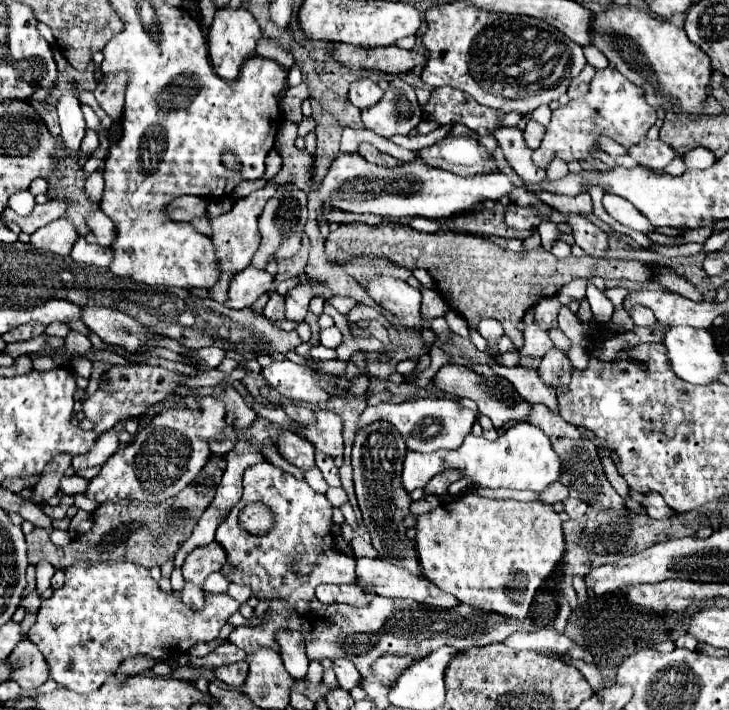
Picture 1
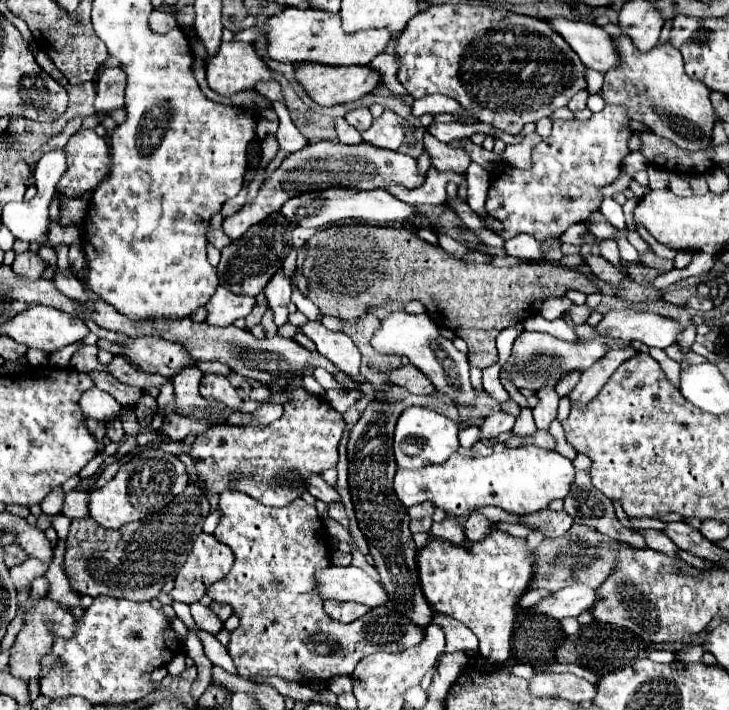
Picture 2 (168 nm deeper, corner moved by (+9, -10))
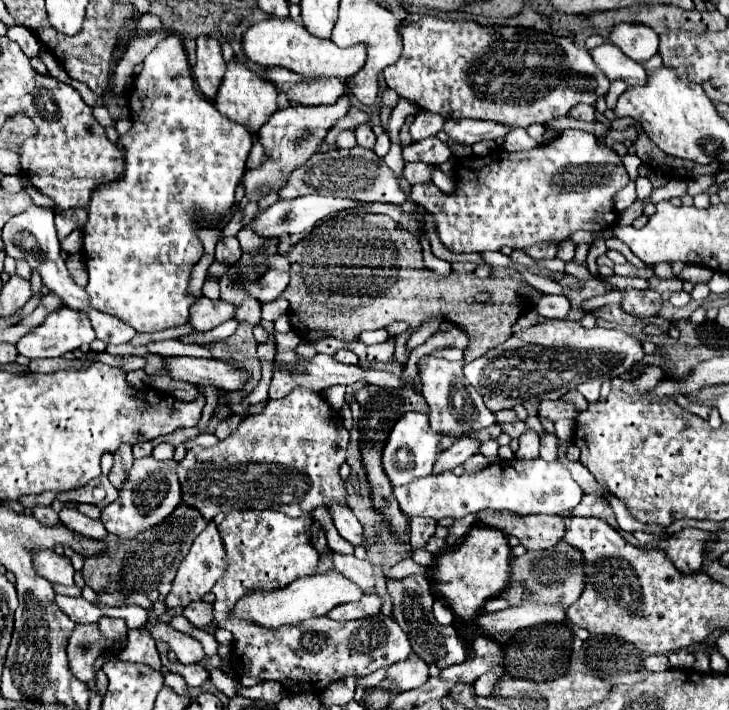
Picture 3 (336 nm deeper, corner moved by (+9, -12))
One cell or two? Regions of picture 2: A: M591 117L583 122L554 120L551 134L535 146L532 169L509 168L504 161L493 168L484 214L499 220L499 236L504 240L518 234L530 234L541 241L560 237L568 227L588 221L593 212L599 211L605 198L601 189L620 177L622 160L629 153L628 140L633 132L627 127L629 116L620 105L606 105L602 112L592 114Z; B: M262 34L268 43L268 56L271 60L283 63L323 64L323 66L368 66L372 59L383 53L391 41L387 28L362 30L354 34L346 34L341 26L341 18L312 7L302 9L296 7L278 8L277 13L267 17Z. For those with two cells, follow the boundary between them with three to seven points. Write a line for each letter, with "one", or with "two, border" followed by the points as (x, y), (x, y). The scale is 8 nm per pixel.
A: one
B: one

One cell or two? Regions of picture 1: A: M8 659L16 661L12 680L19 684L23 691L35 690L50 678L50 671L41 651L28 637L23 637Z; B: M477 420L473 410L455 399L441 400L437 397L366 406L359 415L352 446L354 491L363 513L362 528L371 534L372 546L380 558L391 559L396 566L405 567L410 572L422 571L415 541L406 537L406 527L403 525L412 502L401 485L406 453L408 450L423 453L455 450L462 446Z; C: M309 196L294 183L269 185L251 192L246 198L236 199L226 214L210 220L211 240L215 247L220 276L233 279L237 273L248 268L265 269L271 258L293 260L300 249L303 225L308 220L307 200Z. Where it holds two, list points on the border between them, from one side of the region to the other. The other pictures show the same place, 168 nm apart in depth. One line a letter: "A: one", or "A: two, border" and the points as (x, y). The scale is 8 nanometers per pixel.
A: one
B: two, border (356, 433), (370, 422), (386, 420), (398, 432), (408, 449)
C: two, border (277, 185), (258, 215), (257, 229), (261, 241), (252, 255), (250, 265)

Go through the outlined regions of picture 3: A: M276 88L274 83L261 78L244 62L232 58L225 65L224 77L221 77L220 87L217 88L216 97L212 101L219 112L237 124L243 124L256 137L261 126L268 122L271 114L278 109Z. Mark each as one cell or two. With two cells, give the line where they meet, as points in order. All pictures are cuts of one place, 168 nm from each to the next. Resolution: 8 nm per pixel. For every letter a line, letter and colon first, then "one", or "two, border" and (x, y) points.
A: one

